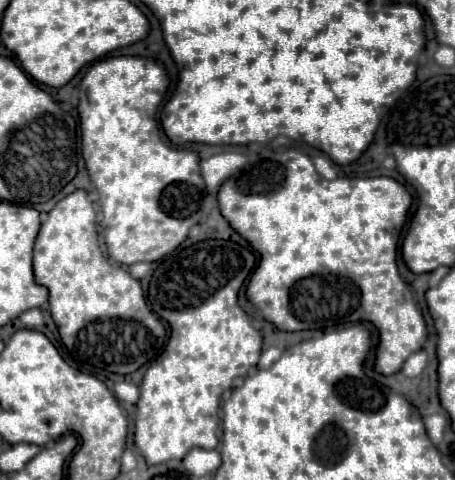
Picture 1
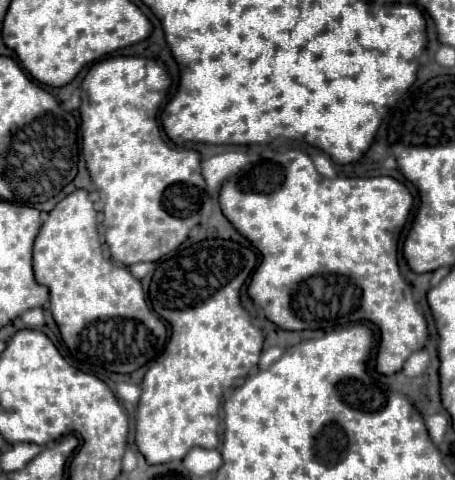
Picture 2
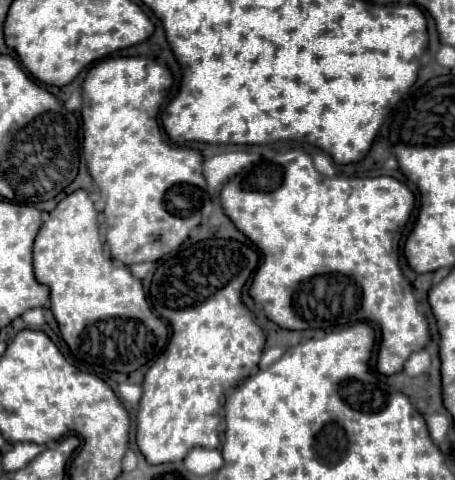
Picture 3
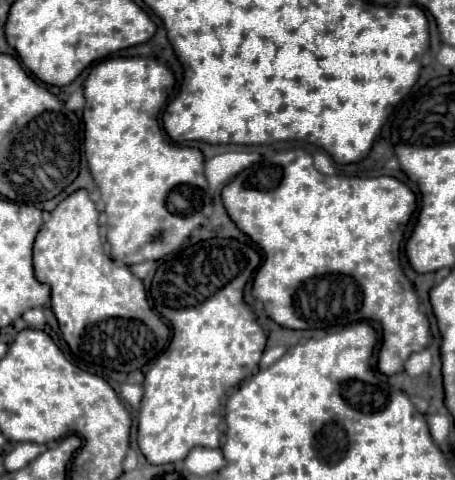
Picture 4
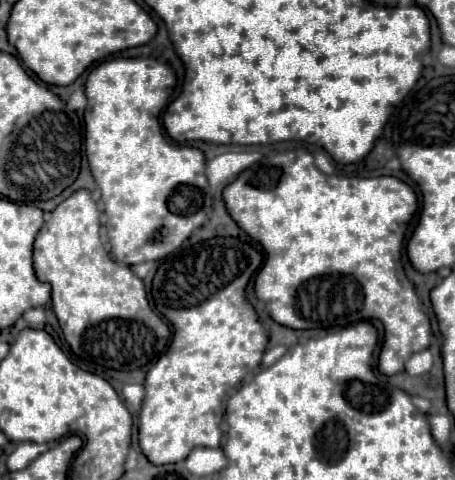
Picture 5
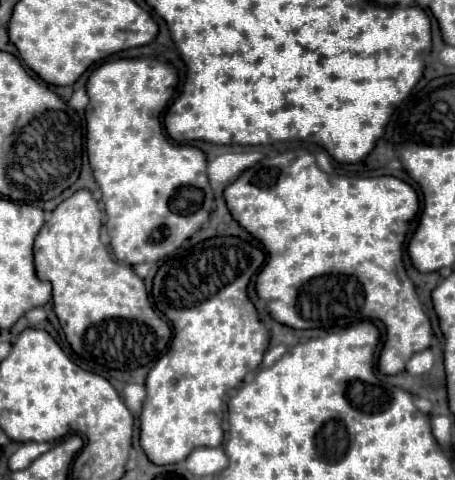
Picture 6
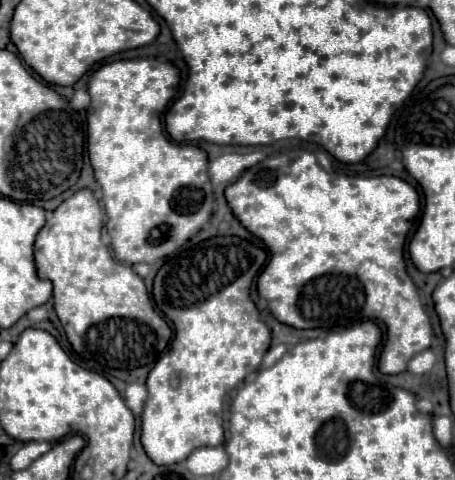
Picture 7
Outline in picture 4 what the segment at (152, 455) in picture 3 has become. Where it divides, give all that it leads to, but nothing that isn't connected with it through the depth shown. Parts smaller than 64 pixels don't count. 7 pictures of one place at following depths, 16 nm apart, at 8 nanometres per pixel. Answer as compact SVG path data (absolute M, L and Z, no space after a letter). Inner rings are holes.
M212 238L198 242L190 248L166 256L158 266L150 296L154 300L154 308L172 324L172 340L162 358L156 360L144 378L144 396L138 410L138 446L150 464L184 460L184 456L194 446L220 446L220 400L230 386L228 382L238 384L244 380L258 366L266 346L266 334L256 324L254 314L242 298L242 290L258 266L258 250L232 238Z

